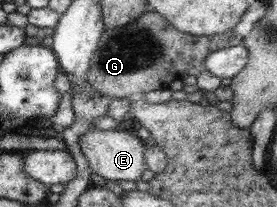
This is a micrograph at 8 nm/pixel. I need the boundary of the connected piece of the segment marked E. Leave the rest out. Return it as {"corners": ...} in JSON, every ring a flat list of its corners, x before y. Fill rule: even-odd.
{"corners":[[95,126,89,129,81,138,80,145,96,180,137,181,147,168,145,166,145,144,134,132,131,126,121,129,100,129]]}

